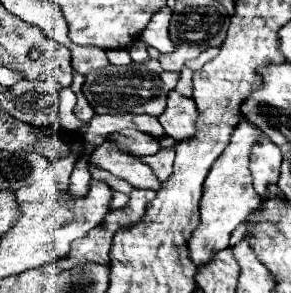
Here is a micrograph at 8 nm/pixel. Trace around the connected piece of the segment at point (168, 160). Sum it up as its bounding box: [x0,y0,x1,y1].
[143,148,175,180]

